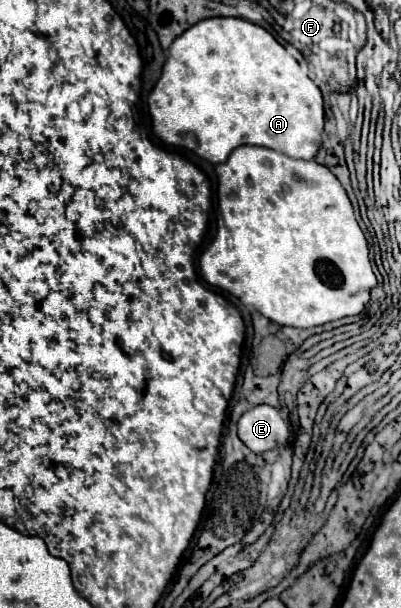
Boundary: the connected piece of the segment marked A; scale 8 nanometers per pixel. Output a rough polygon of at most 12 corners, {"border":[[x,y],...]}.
{"border":[[207,18],[147,104],[211,164],[313,160],[319,88],[267,30]]}

